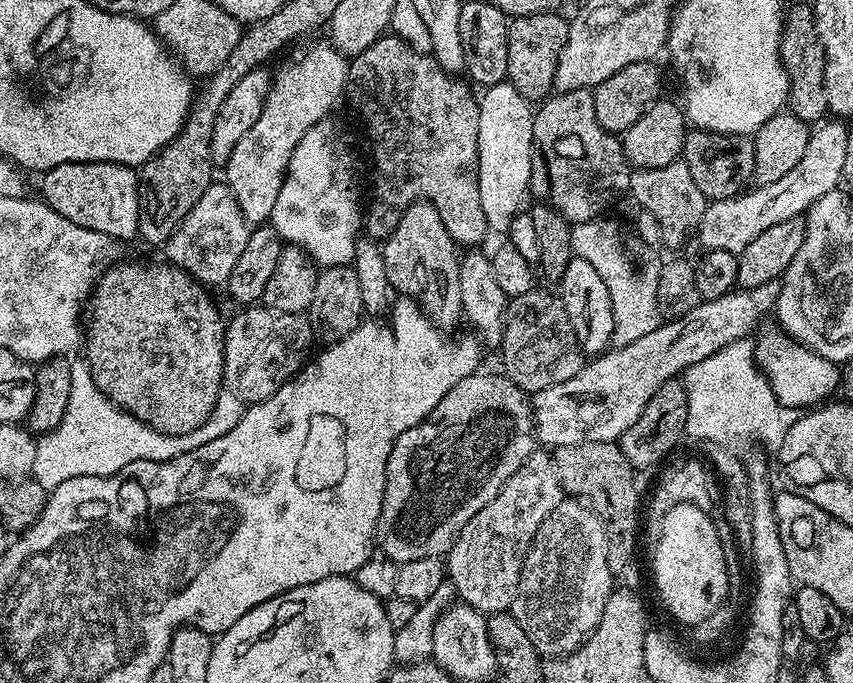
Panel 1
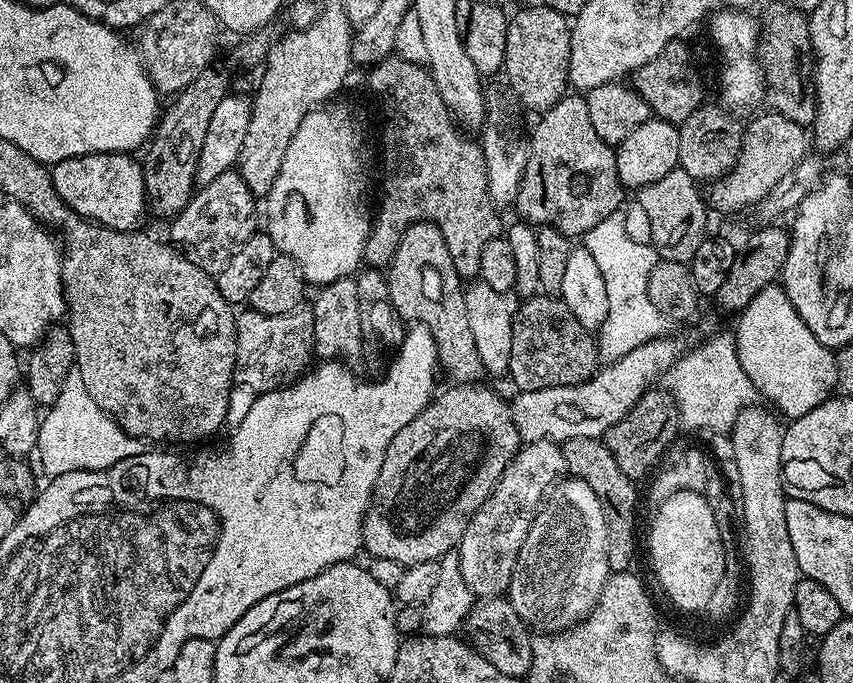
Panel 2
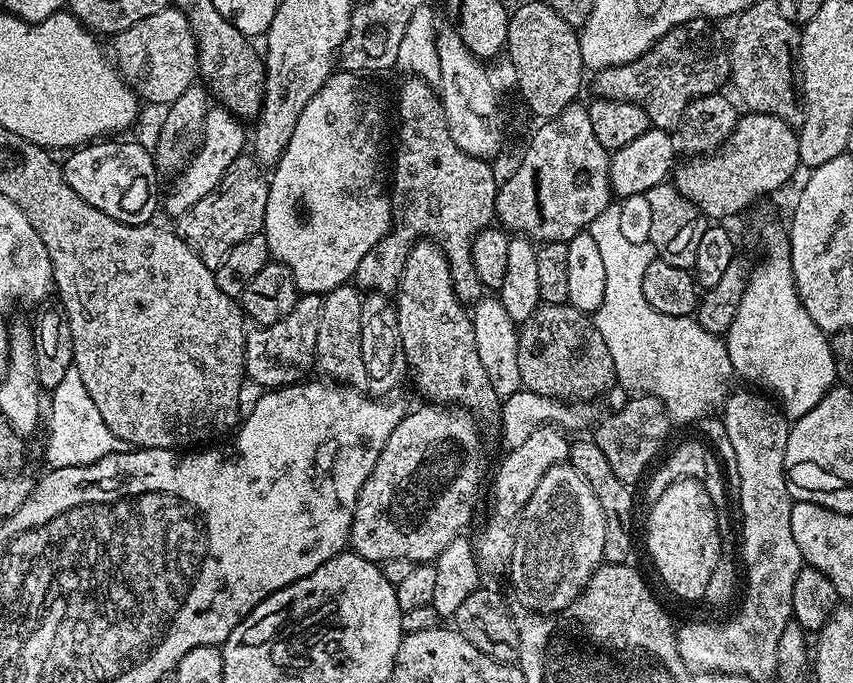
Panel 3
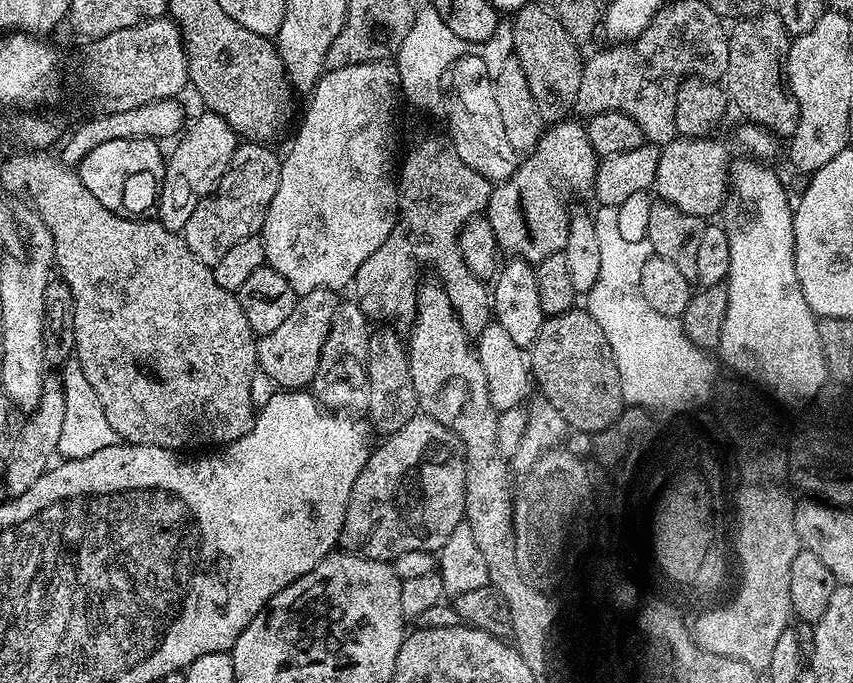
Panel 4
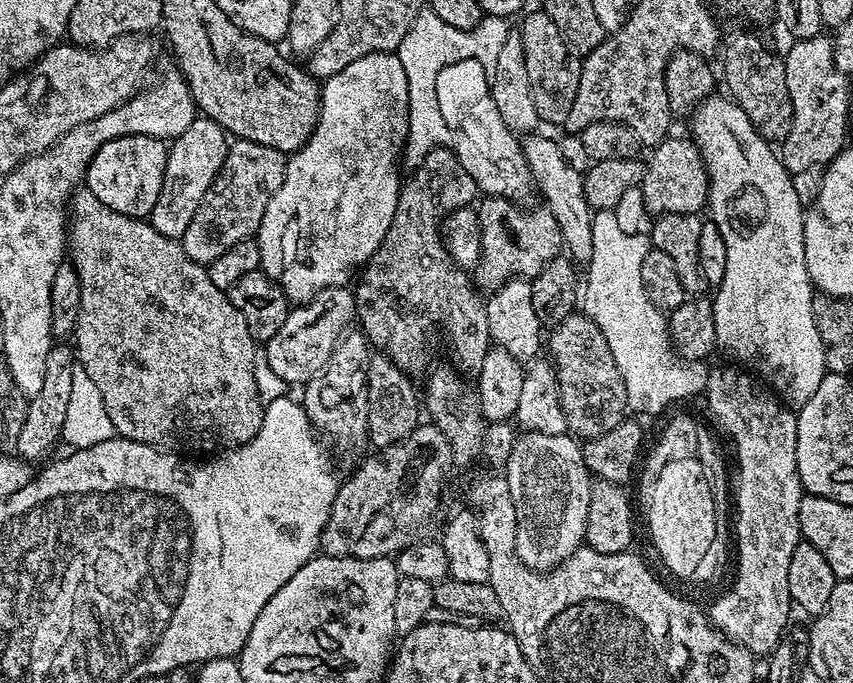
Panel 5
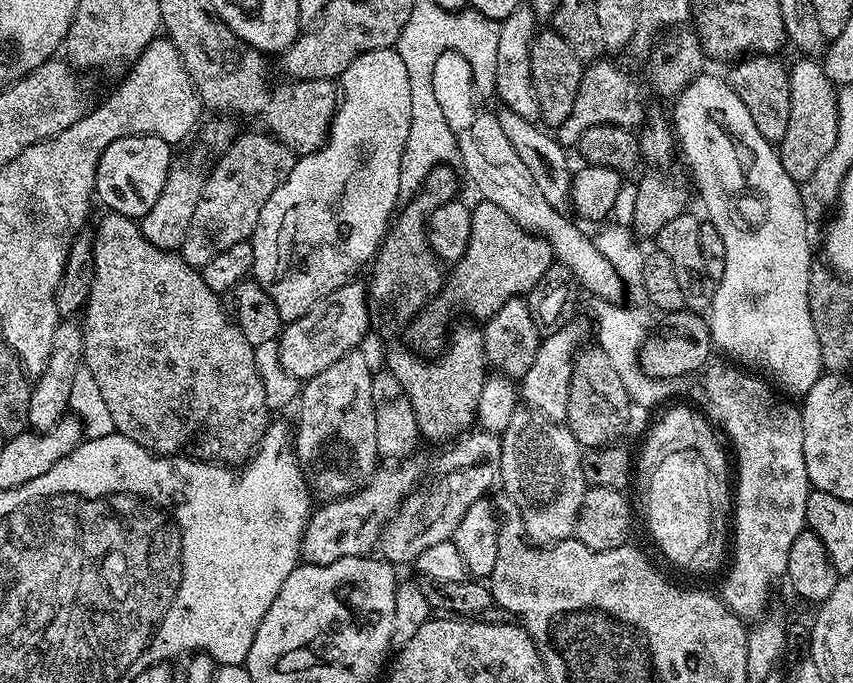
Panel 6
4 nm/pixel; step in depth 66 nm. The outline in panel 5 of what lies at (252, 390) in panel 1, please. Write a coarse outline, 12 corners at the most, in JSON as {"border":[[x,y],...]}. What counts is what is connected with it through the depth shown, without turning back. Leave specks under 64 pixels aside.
{"border":[[348,286],[297,303],[262,360],[303,386],[356,320]]}

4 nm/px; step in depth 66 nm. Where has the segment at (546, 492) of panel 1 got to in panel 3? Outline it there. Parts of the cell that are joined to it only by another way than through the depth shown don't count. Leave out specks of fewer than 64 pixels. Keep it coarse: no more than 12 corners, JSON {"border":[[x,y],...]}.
{"border":[[561,429],[509,448],[474,536],[481,573],[509,567],[516,526],[542,474],[568,459]]}

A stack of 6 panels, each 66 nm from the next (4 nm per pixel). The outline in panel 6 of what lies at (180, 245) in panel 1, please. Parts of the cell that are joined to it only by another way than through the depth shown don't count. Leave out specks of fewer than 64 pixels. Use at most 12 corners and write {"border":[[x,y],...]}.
{"border":[[237,135],[207,173],[179,255],[203,269],[251,237],[297,162]]}

